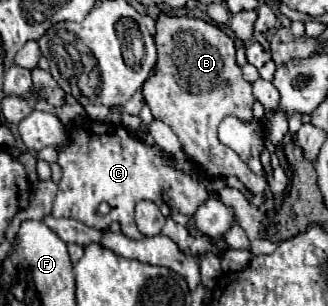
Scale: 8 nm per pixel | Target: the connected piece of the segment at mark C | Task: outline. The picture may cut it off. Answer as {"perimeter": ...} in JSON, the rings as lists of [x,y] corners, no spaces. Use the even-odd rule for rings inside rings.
{"perimeter":[[[93,121],[75,125],[71,129],[65,151],[59,153],[57,163],[63,169],[63,177],[57,183],[59,189],[51,215],[57,219],[77,219],[97,229],[107,229],[111,221],[117,221],[121,225],[121,233],[129,239],[143,239],[133,221],[133,209],[137,201],[149,199],[155,203],[163,203],[161,193],[169,191],[171,199],[181,209],[181,213],[191,215],[201,203],[205,203],[211,197],[207,187],[201,185],[197,179],[185,175],[183,171],[177,171],[175,167],[165,167],[157,151],[147,147],[141,139],[133,137],[123,125],[115,127]],[[103,201],[109,203],[111,211],[107,215],[97,215],[97,207]]]}

